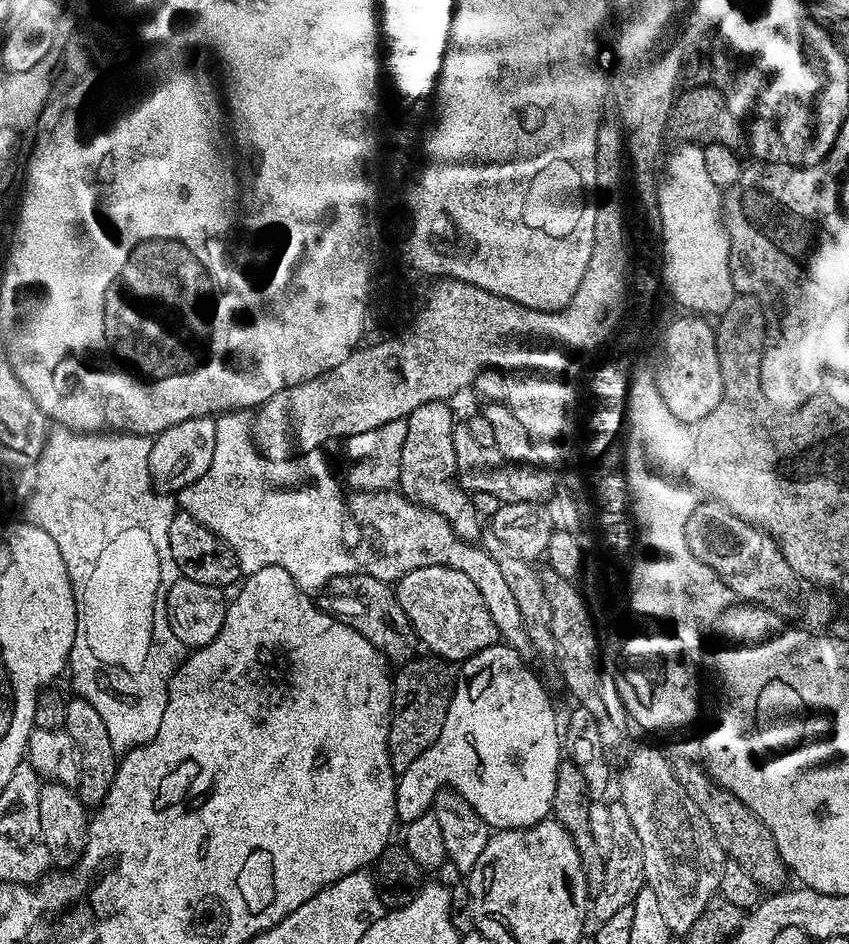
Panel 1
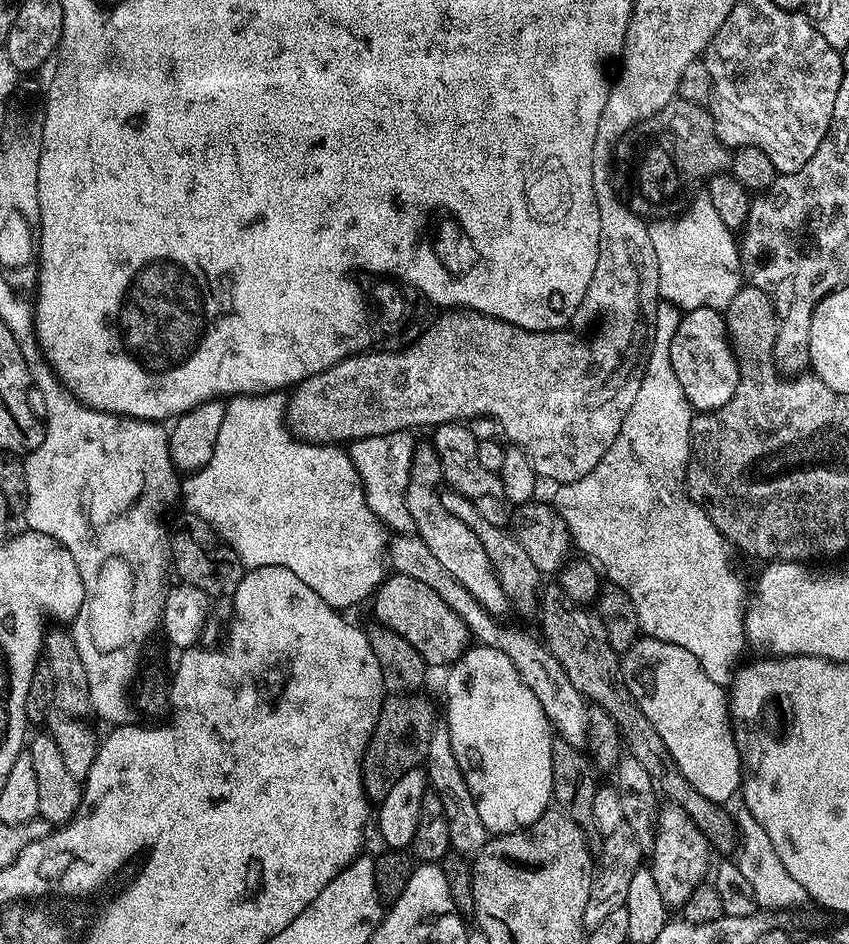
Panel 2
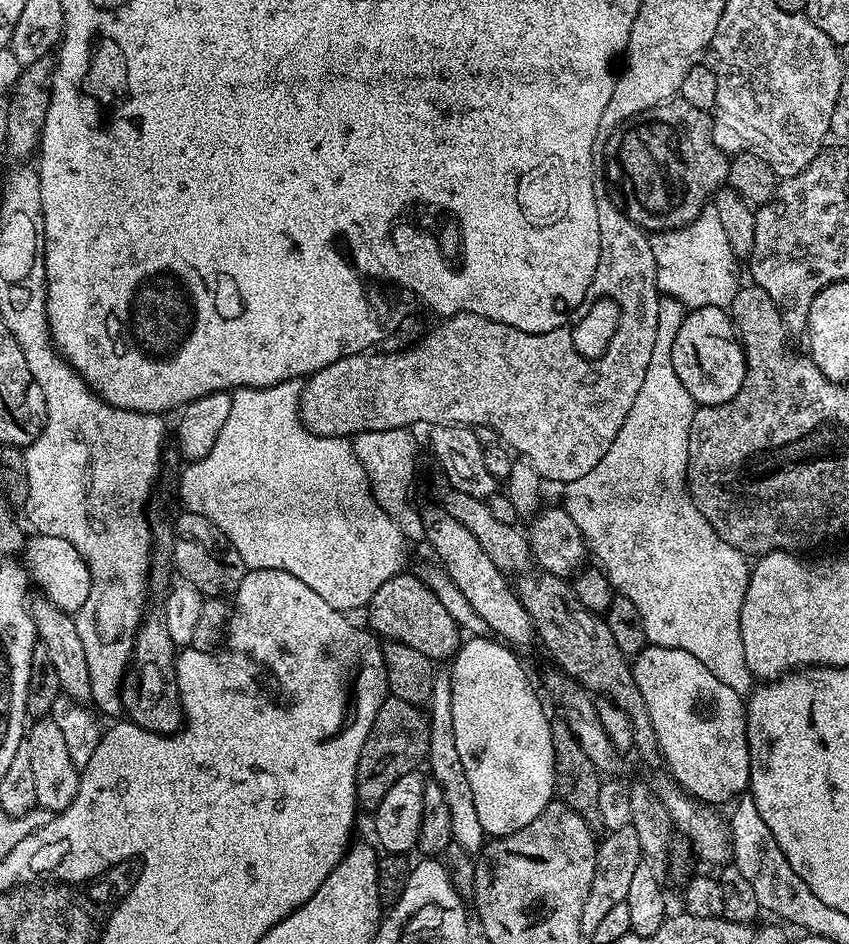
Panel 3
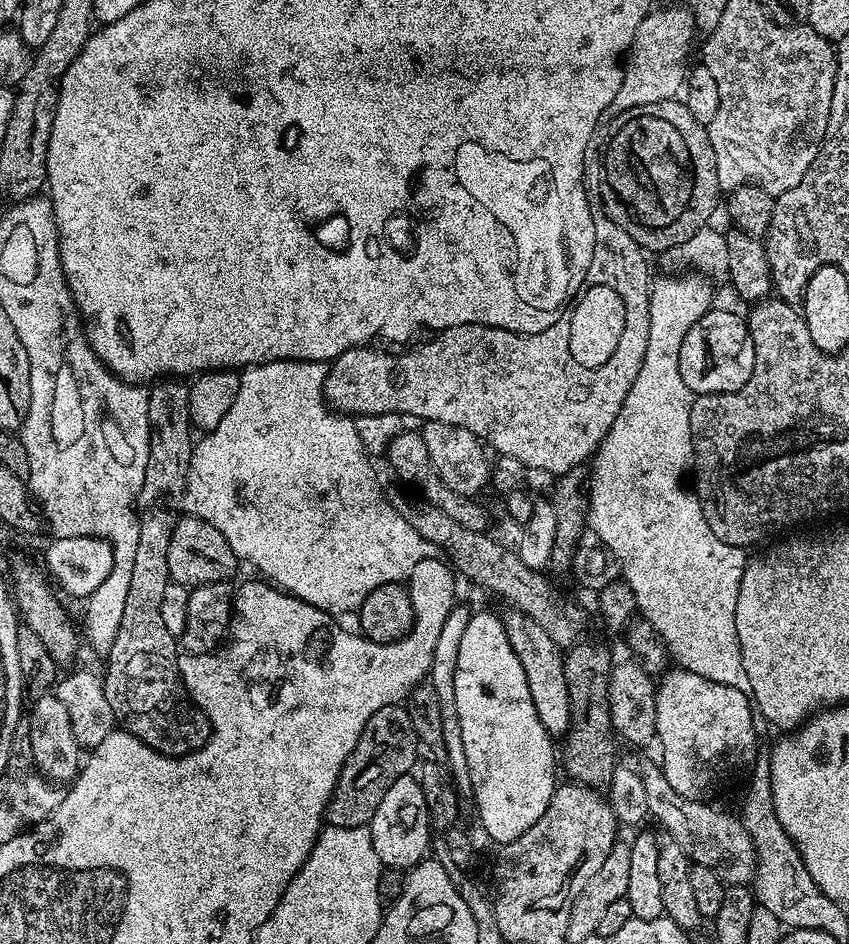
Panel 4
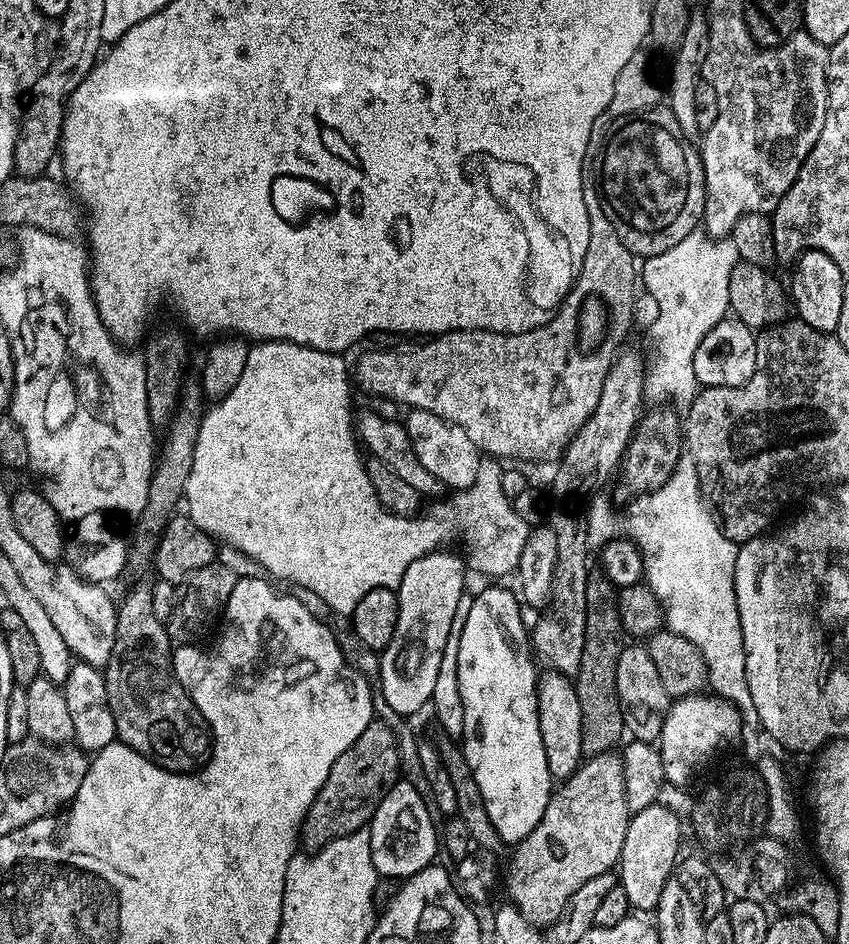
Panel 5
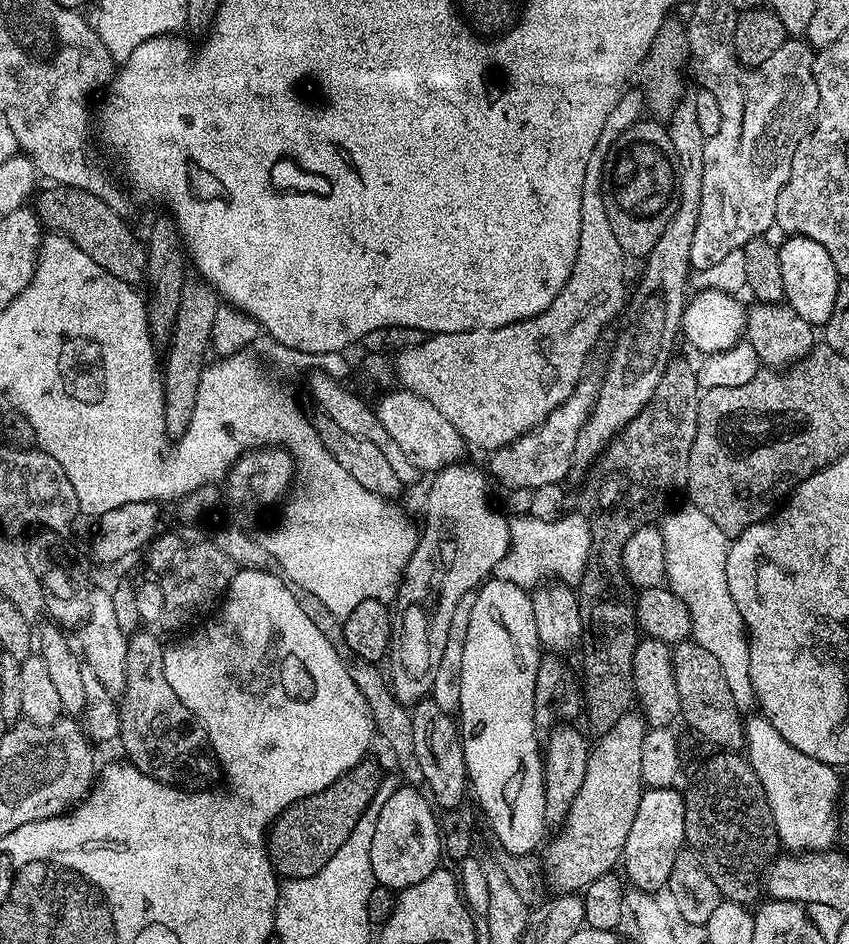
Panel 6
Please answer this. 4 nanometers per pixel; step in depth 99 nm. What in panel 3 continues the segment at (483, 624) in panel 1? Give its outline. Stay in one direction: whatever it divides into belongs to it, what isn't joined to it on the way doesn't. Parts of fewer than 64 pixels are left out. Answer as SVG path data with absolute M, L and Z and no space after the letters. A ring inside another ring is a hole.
M401 574L390 578L390 582L382 582L374 594L374 598L366 605L368 612L367 627L377 637L385 641L396 641L407 648L421 651L433 662L447 661L455 657L456 649L462 643L462 629L450 614L446 614L446 606L438 602L438 598L419 575Z

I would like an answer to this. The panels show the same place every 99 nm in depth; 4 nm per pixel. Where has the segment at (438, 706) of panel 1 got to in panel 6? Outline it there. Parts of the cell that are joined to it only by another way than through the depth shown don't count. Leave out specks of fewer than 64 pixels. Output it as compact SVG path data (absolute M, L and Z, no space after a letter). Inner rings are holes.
M365 758L326 790L299 800L276 817L270 829L268 857L276 869L277 877L305 880L318 874L318 870L326 866L332 848L336 848L348 836L349 829L353 829L364 805L377 799L376 790L379 786L380 768L372 758Z

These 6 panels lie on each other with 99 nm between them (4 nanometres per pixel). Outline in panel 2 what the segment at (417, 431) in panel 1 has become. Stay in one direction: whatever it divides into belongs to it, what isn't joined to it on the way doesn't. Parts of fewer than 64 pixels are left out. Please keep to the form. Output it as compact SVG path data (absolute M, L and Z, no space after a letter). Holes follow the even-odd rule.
M424 442L415 449L413 462L409 470L409 486L405 492L406 507L410 510L411 517L414 518L416 527L415 535L419 536L426 546L430 546L430 554L466 586L466 590L484 608L493 614L500 614L504 607L509 607L510 601L507 594L502 590L502 586L496 577L496 571L490 566L490 558L486 558L486 550L482 550L482 542L478 542L478 534L462 522L462 518L454 518L442 506L442 466L438 454L431 446L431 443Z

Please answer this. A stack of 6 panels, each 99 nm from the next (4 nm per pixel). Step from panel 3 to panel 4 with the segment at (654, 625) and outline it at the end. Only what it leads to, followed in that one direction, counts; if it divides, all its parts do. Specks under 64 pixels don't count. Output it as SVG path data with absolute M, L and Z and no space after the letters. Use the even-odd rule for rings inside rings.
M670 274L674 276L660 276L651 281L648 293L648 313L650 314L650 326L648 327L648 341L646 342L646 358L642 358L642 366L638 370L638 378L634 378L634 386L630 386L630 394L626 394L626 402L622 410L618 410L618 418L614 418L614 426L606 434L606 438L596 449L594 459L591 461L590 479L586 484L586 495L588 497L588 515L586 524L589 531L598 534L602 542L614 554L614 558L620 563L620 575L630 586L638 605L638 612L643 619L654 626L659 634L660 641L668 650L668 655L681 668L690 668L694 674L702 674L702 678L710 678L710 682L718 682L722 686L734 686L734 690L742 690L750 693L750 678L746 678L746 666L742 666L742 654L738 646L738 630L734 626L734 610L738 606L738 590L742 582L742 574L748 565L749 557L745 549L738 546L730 546L710 530L710 522L706 522L704 511L700 500L696 497L691 487L684 485L684 471L689 471L693 463L692 458L692 435L690 434L690 410L694 394L682 382L682 370L680 369L680 351L682 350L682 338L686 338L686 330L698 322L712 307L712 288L703 275L689 274L690 276L678 276L682 274Z

